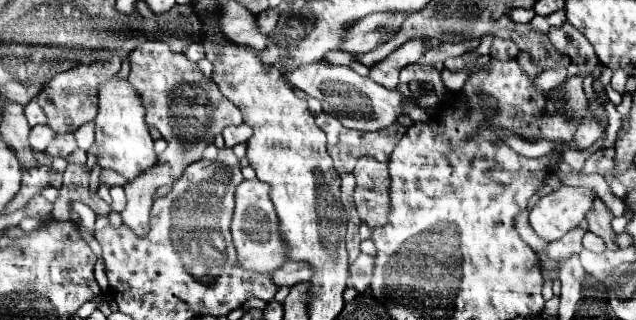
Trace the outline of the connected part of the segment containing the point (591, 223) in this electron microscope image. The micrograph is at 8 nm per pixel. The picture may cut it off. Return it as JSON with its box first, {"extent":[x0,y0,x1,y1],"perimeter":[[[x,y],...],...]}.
{"extent":[586,199,616,249],"perimeter":[[[596,199],[596,207],[586,215],[586,221],[588,221],[588,231],[600,235],[608,249],[616,249],[616,245],[612,243],[614,239],[614,231],[610,229],[610,221],[612,221],[612,213],[604,207],[604,203],[600,199]]]}

